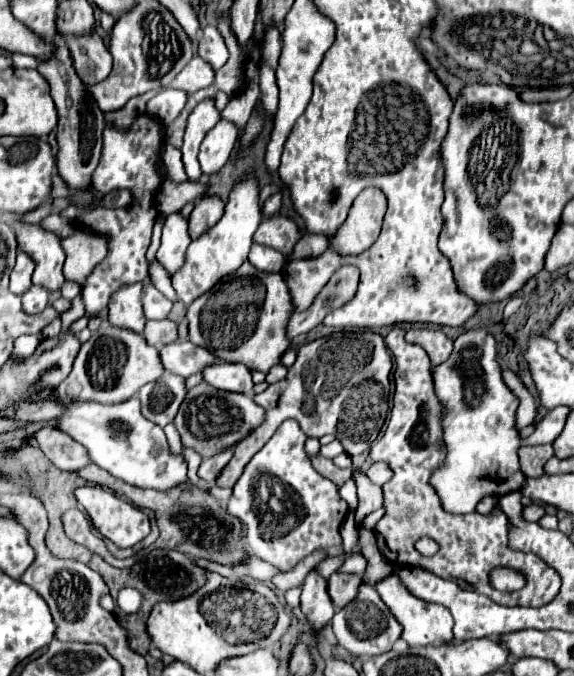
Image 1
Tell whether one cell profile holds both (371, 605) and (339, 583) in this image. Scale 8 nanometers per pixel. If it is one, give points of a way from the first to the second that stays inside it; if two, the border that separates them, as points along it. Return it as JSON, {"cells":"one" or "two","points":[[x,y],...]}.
{"cells":"two","points":[[335,611],[340,611],[342,608],[344,608],[344,606],[350,604],[350,602],[352,602],[352,600],[356,598],[358,588],[363,583]]}

